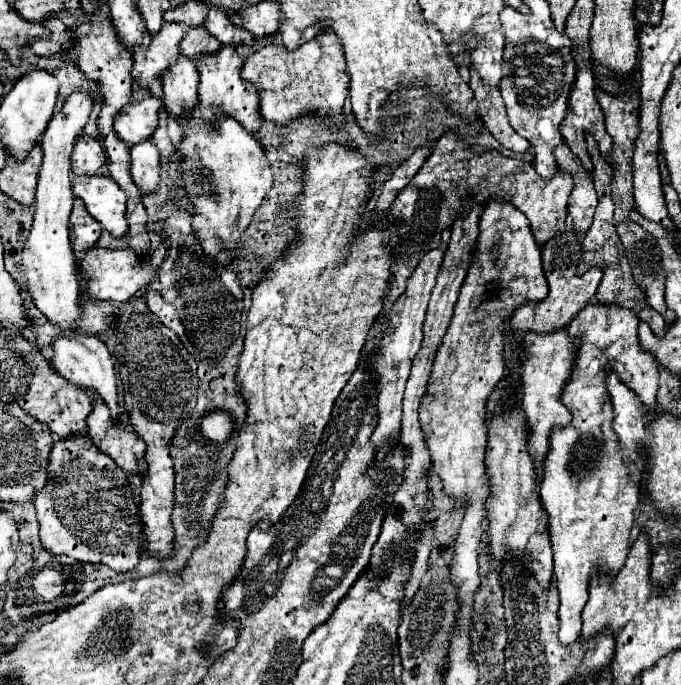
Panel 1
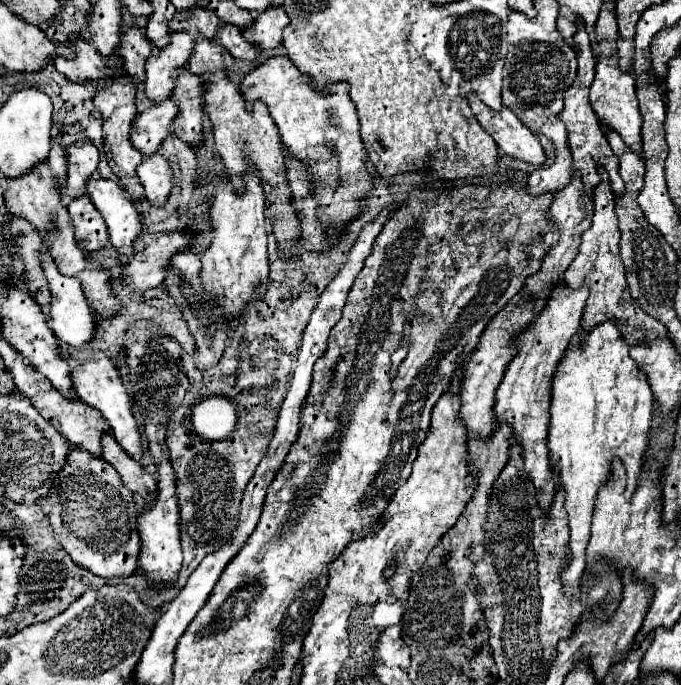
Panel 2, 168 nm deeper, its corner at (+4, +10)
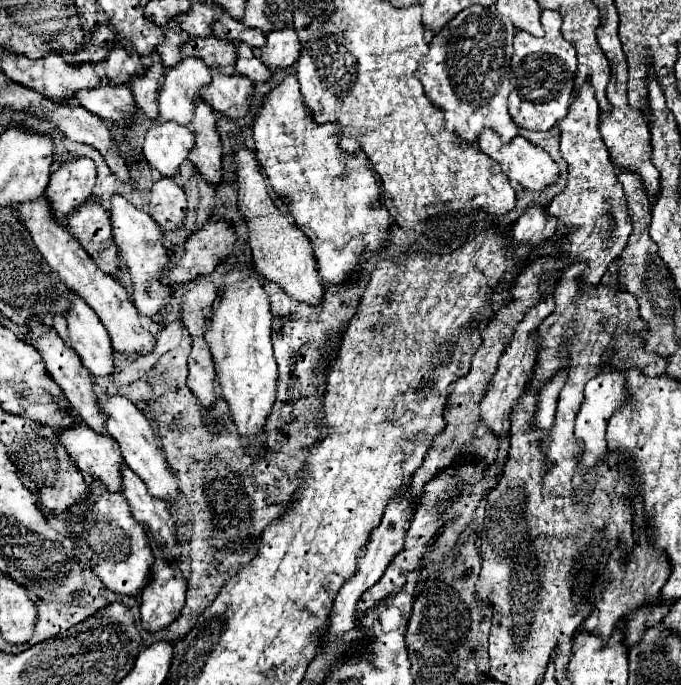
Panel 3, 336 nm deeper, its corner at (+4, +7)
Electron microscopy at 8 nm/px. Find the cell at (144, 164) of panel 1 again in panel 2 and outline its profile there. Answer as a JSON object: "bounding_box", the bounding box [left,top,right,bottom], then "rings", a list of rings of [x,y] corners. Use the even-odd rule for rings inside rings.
{"bounding_box":[136,152,172,206],"rings":[[[154,152],[152,156],[144,156],[142,162],[136,168],[138,178],[144,186],[146,198],[154,206],[162,206],[172,190],[172,170],[168,166],[168,160]]]}

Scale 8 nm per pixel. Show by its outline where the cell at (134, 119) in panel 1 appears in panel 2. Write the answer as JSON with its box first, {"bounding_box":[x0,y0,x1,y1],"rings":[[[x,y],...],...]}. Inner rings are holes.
{"bounding_box":[130,98,178,154],"rings":[[[172,98],[164,102],[154,102],[148,110],[136,114],[130,128],[130,142],[142,154],[152,154],[158,150],[160,142],[170,134],[170,124],[178,114],[178,106]]]}

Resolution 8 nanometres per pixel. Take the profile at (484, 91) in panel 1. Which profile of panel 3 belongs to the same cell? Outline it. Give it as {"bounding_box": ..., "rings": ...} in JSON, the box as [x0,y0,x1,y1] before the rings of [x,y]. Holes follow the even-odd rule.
{"bounding_box":[478,131,560,193],"rings":[[[484,131],[482,139],[478,141],[478,147],[480,147],[482,153],[486,153],[488,157],[492,157],[494,161],[500,163],[500,169],[506,173],[506,177],[512,181],[512,185],[518,185],[518,187],[522,187],[526,191],[534,191],[534,193],[546,191],[560,177],[560,169],[550,159],[550,155],[544,149],[534,147],[522,135],[518,135],[518,139],[514,139],[514,143],[510,143],[510,147],[502,147],[502,143],[500,143],[498,135],[494,135],[494,131]]]}

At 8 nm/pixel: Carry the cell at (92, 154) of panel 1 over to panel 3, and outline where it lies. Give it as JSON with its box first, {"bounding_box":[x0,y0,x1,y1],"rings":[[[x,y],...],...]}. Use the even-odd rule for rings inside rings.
{"bounding_box":[44,159,96,225],"rings":[[[70,159],[70,163],[62,163],[60,169],[56,173],[52,173],[50,183],[48,183],[44,195],[46,195],[48,203],[50,203],[54,219],[60,225],[66,223],[66,217],[76,207],[80,207],[82,203],[86,203],[90,199],[92,189],[94,189],[94,181],[96,181],[96,167],[94,167],[94,163],[90,159]]]}

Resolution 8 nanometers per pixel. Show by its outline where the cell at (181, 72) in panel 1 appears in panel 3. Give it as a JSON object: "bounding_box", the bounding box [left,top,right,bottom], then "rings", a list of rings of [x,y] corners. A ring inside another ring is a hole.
{"bounding_box":[188,101,222,187],"rings":[[[198,101],[194,123],[190,127],[196,133],[196,145],[188,159],[206,179],[206,183],[216,187],[222,181],[222,143],[216,131],[214,113],[204,101]]]}

